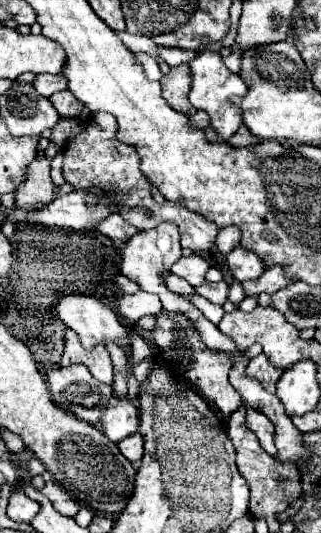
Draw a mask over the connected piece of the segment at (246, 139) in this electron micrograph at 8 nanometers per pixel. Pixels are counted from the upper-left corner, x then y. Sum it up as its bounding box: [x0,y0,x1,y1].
[230,124,260,146]

